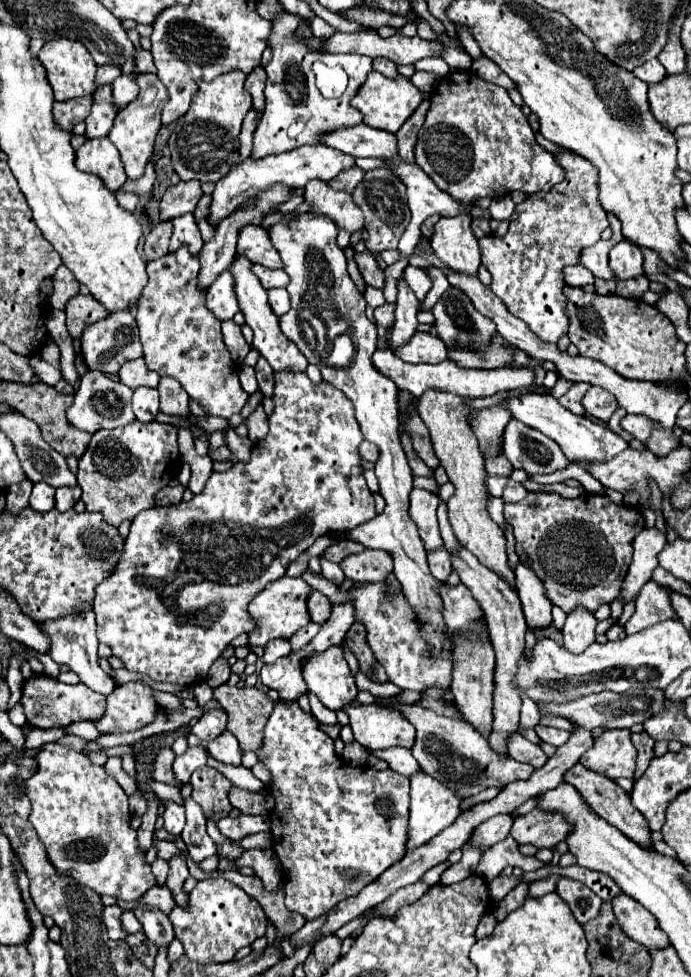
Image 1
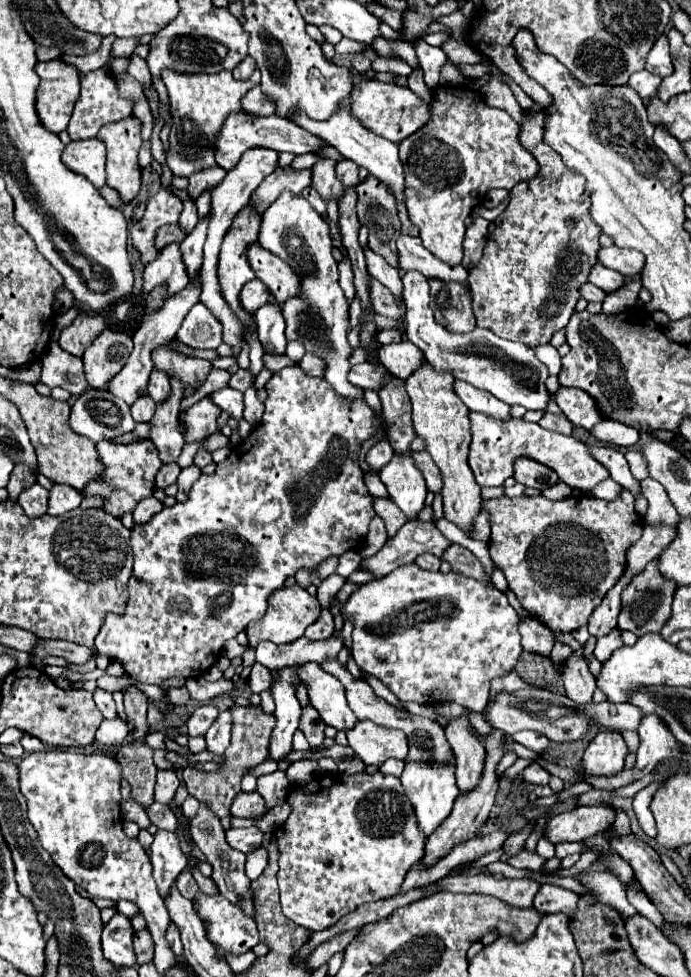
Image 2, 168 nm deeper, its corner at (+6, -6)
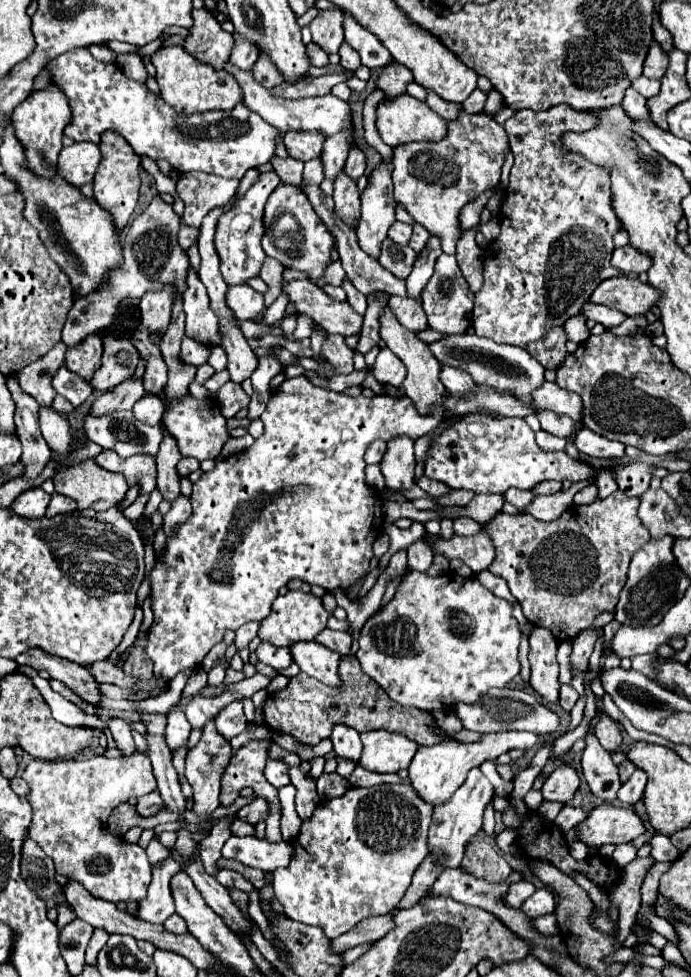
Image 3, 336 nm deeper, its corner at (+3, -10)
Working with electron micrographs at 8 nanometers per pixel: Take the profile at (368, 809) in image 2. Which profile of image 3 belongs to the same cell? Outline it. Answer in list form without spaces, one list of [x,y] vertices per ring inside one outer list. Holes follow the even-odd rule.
[[[407,783],[349,787],[345,795],[321,801],[309,821],[303,821],[301,831],[291,841],[293,861],[287,867],[273,871],[273,889],[277,901],[289,919],[321,927],[329,939],[353,929],[361,919],[385,915],[397,907],[415,869],[429,853],[427,829],[433,807],[425,803]]]

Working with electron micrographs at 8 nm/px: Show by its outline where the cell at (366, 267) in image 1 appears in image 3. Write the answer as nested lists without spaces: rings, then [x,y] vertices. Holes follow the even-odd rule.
[[[389,297],[389,309],[393,309],[393,315],[401,325],[409,331],[421,331],[427,329],[427,317],[423,307],[417,301],[411,301],[409,297]]]

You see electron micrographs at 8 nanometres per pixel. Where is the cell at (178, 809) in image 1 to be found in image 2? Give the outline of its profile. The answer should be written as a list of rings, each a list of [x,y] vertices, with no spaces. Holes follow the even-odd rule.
[[[158,831],[154,843],[150,845],[150,859],[154,867],[154,879],[162,899],[170,895],[170,887],[176,877],[188,867],[186,855],[180,851],[176,833]]]

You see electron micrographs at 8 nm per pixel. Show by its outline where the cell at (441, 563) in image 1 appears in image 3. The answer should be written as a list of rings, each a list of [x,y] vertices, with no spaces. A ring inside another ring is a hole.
[[[421,539],[407,549],[407,555],[409,555],[409,567],[415,571],[427,571],[433,563],[433,551]]]

